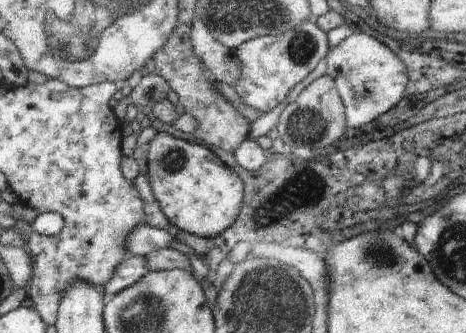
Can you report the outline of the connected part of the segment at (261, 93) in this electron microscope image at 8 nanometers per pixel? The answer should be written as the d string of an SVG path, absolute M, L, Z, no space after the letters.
M306 21L297 29L282 34L262 35L242 43L234 50L241 68L239 83L234 87L238 96L260 112L274 110L282 100L286 100L290 90L310 76L318 62L327 56L330 48L326 33L316 23Z

